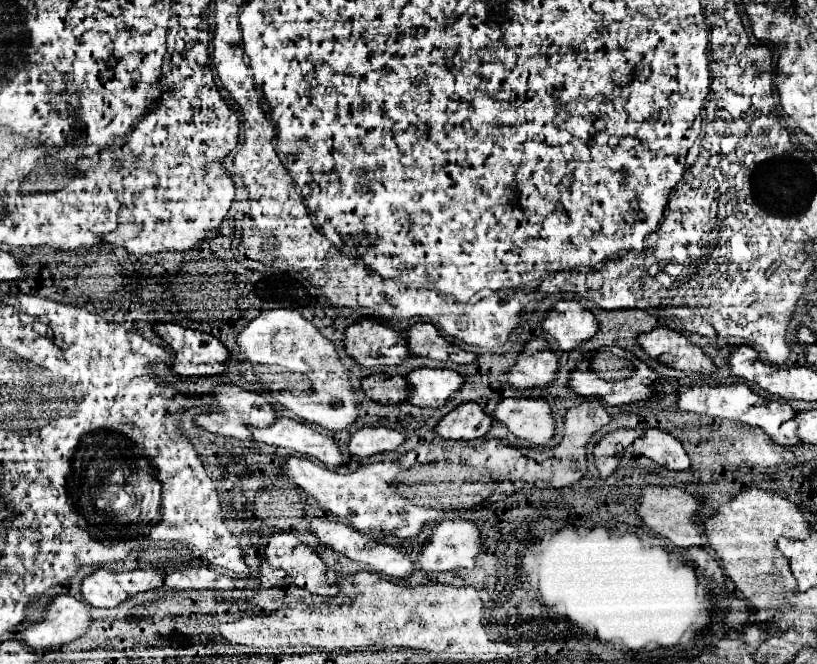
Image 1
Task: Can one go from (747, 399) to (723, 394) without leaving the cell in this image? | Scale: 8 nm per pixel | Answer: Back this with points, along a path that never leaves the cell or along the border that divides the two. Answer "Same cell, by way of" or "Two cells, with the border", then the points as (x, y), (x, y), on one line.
Same cell, by way of (735, 399)

